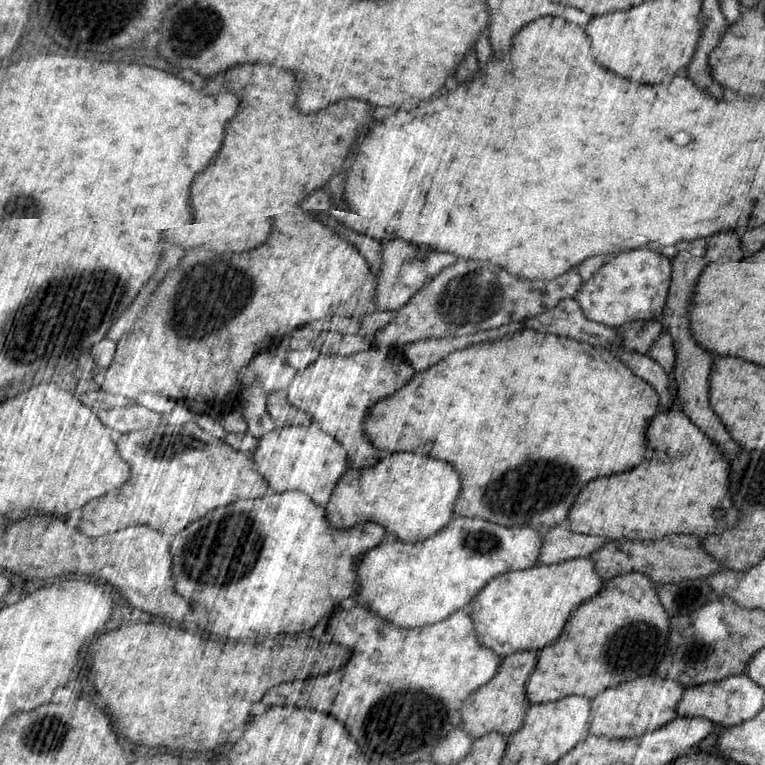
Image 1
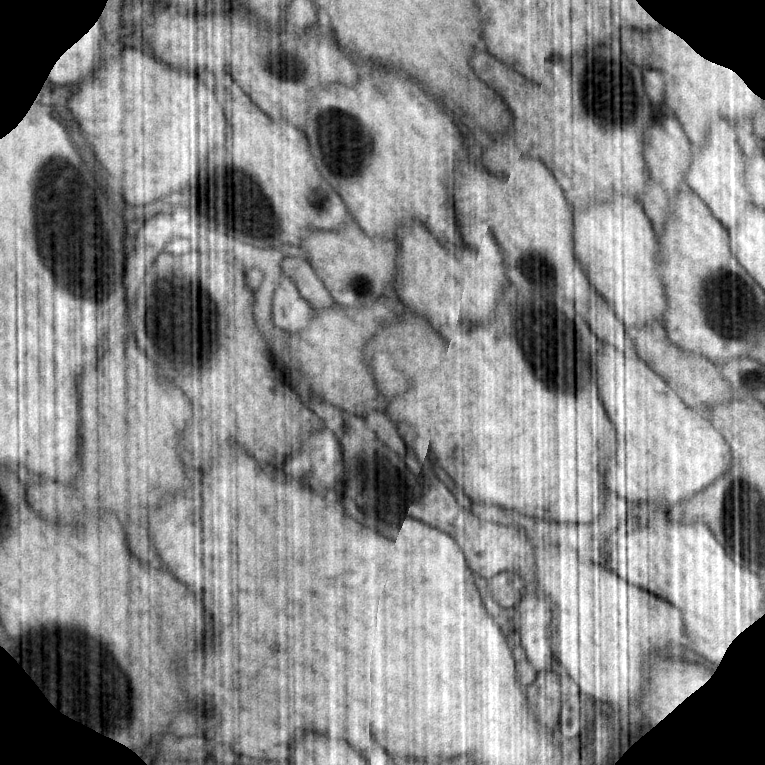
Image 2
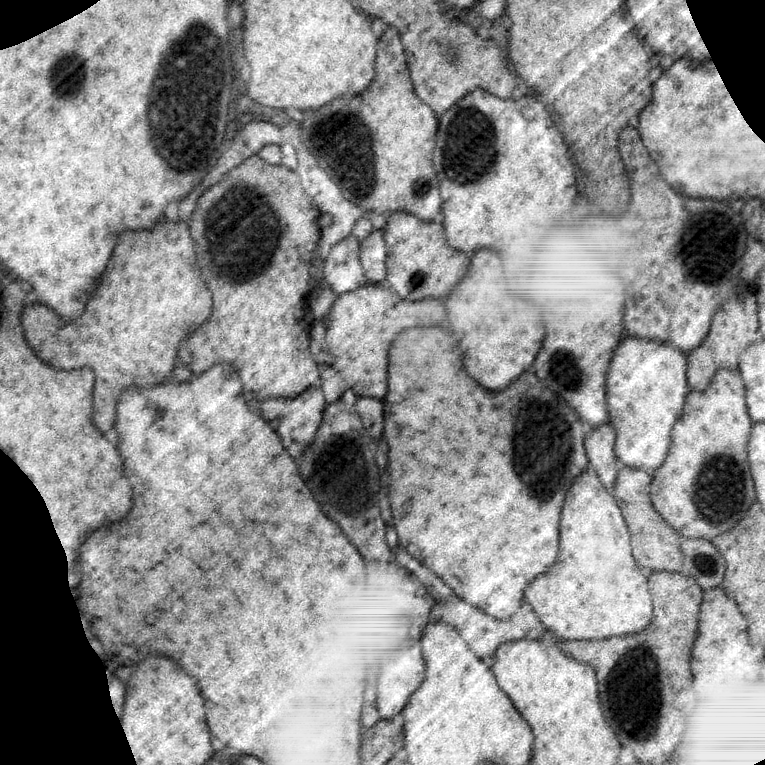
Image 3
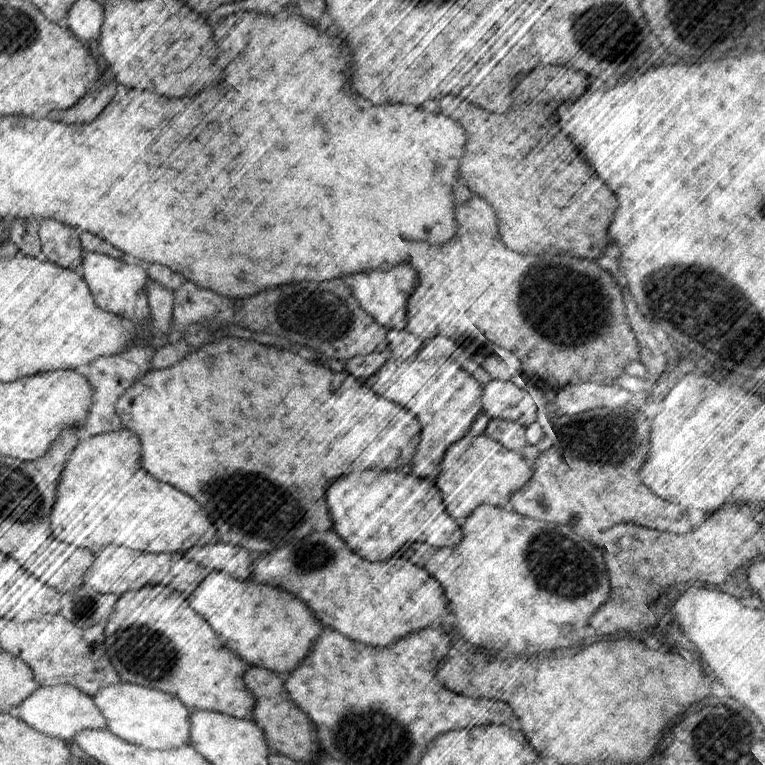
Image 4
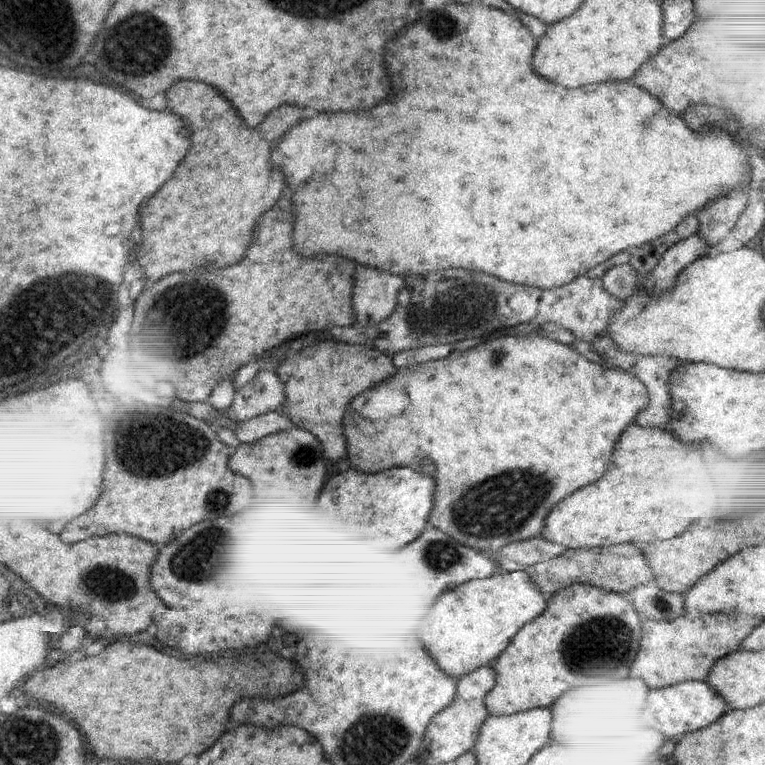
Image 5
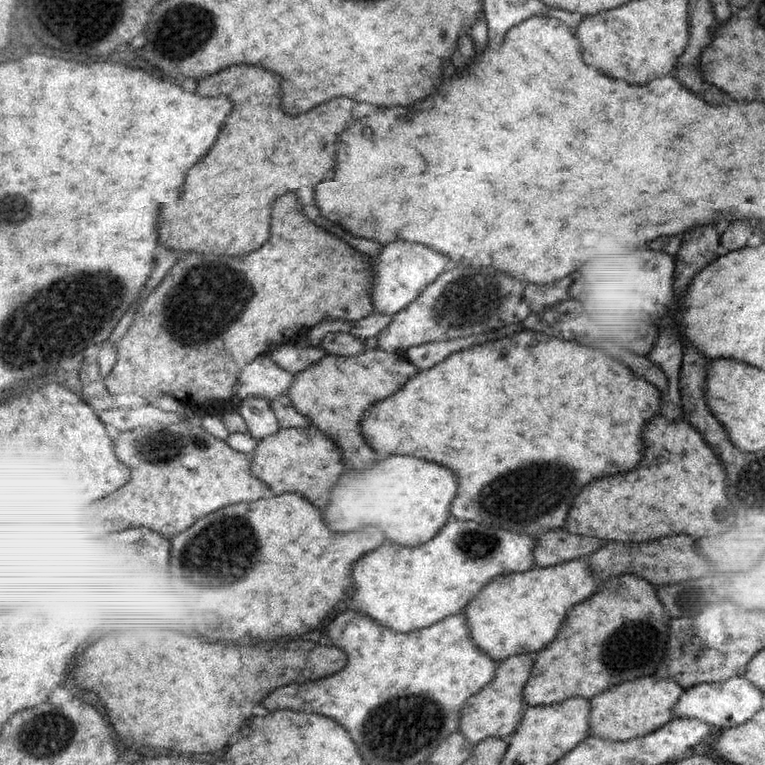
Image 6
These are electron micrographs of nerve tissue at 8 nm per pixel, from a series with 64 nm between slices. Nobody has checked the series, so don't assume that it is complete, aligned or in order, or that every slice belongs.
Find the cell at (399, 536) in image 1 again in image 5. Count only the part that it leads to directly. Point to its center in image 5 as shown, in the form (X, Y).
(377, 514)

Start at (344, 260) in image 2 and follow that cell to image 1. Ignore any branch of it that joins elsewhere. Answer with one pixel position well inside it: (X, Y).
(302, 458)

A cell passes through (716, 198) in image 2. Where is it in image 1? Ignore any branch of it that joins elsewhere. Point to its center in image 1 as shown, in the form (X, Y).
(549, 731)

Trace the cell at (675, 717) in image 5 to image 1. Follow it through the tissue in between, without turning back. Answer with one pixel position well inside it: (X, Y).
(729, 702)

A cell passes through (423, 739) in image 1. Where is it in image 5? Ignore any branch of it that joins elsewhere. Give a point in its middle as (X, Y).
(368, 707)

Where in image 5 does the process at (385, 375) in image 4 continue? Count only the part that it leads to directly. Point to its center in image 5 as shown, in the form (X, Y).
(320, 379)

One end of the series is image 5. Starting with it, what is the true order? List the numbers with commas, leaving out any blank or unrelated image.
5, 2, 3, 4, 6, 1

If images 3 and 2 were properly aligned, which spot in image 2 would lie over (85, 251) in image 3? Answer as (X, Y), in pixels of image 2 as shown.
(55, 417)

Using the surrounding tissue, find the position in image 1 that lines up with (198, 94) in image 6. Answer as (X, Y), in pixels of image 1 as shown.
(202, 95)

